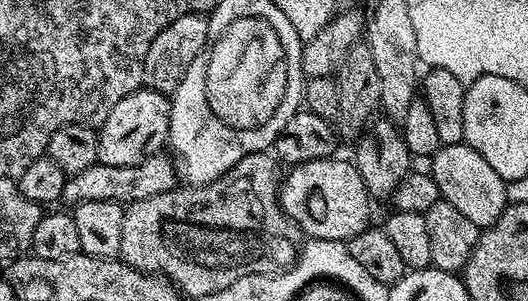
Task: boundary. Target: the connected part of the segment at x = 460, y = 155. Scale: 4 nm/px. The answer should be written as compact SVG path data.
M466 143L440 147L434 157L430 158L429 165L431 178L437 183L440 198L453 203L453 207L457 207L457 211L461 211L461 215L467 216L472 223L477 223L480 230L490 227L509 204L506 195L508 182L503 181L501 175L497 175L497 171L493 171L493 167L489 167L489 163L485 163L485 159L481 159L481 155L477 155L477 151L473 151L473 147Z

